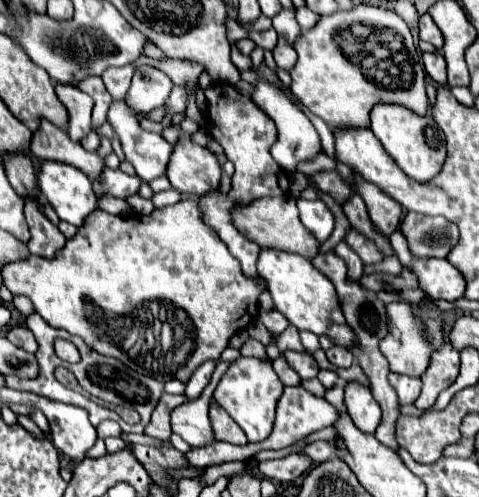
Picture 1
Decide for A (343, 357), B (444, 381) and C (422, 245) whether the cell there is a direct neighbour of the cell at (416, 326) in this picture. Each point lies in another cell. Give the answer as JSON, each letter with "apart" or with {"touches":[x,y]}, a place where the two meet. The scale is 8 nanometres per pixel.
{"A":"apart","B":{"touches":[430,359]},"C":"apart"}

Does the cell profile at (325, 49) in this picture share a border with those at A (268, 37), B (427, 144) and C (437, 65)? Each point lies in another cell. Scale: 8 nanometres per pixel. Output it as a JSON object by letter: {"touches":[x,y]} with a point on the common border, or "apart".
{"A":"apart","B":{"touches":[394,104]},"C":{"touches":[423,63]}}

